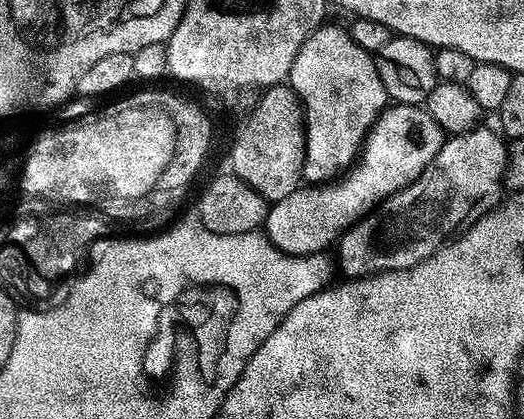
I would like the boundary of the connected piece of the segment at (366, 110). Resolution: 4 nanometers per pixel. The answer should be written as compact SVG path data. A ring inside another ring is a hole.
M322 24L305 41L303 48L299 48L295 64L291 64L291 72L287 79L288 85L293 87L306 110L306 153L303 178L309 184L328 183L354 165L366 134L390 101L389 93L383 88L383 80L379 80L374 55L359 48L359 44L355 44L355 40L344 25L342 27L329 25Z

